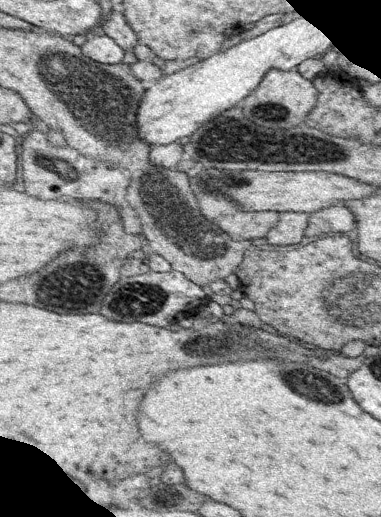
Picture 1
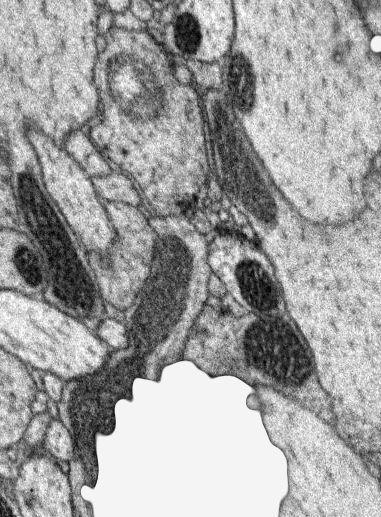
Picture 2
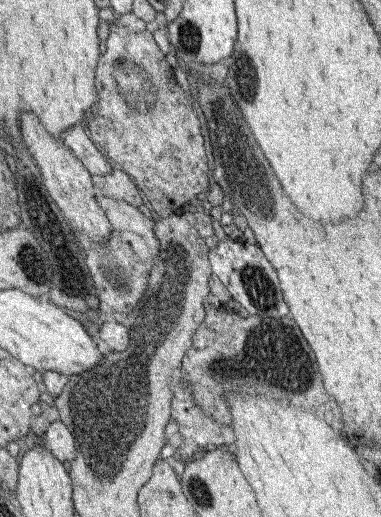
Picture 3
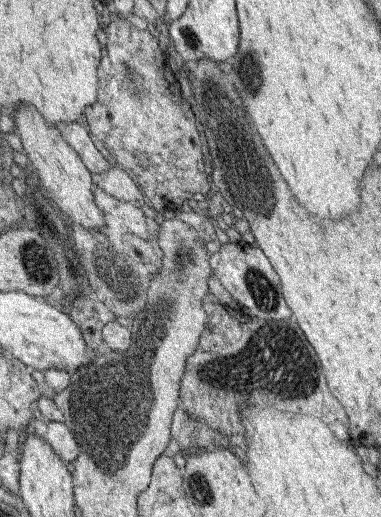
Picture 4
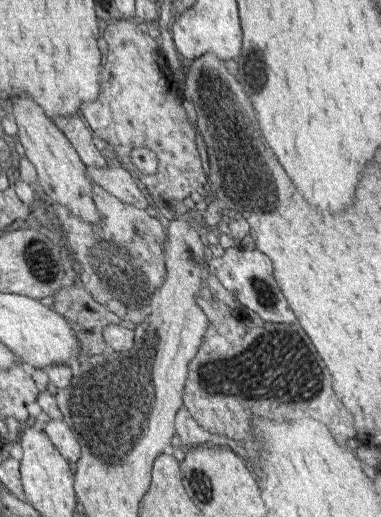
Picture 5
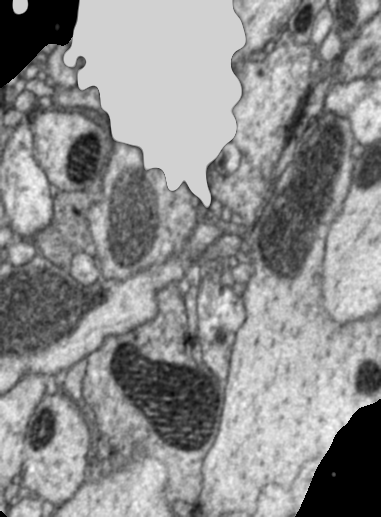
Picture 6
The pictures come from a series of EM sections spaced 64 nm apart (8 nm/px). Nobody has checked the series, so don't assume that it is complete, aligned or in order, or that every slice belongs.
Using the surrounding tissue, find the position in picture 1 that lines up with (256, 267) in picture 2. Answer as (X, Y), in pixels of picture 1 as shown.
(149, 310)

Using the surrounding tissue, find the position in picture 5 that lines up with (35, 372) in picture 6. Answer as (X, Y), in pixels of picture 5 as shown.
(157, 448)

